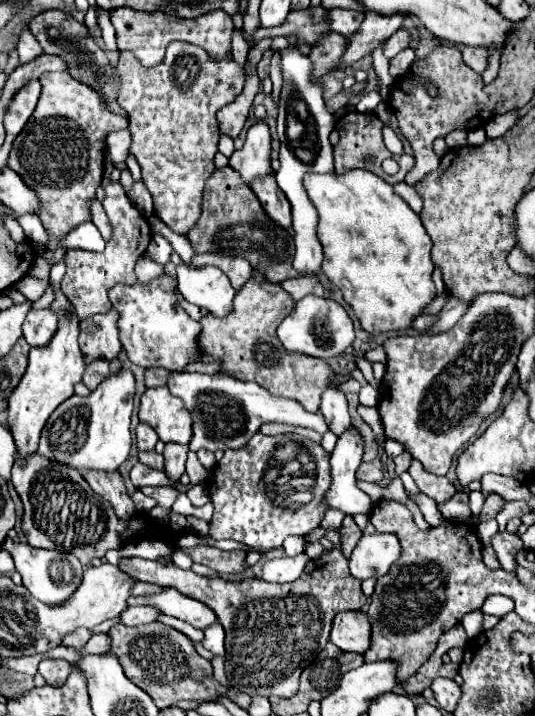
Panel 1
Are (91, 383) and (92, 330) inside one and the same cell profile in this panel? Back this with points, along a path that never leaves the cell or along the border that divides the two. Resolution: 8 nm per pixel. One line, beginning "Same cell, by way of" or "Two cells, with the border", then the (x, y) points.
Two cells, with the border (87, 366), (91, 365), (94, 361), (100, 359), (109, 362)

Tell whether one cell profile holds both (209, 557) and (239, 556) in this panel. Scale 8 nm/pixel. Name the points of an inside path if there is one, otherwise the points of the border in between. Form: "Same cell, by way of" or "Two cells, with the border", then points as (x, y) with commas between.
Same cell, by way of (223, 563)

